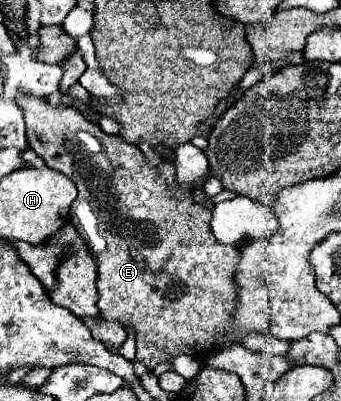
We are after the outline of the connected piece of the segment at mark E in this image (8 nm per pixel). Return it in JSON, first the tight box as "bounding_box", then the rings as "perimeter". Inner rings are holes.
{"bounding_box":[16,94,240,370],"perimeter":[[[18,94],[16,102],[24,110],[30,148],[46,162],[46,166],[74,180],[78,188],[78,198],[70,210],[70,222],[80,232],[98,266],[96,288],[100,294],[100,318],[118,320],[128,332],[134,332],[134,362],[144,362],[148,370],[154,370],[158,364],[170,362],[180,354],[204,362],[222,342],[228,342],[228,326],[238,308],[234,272],[240,252],[234,246],[216,242],[210,230],[212,210],[194,202],[192,190],[184,190],[174,182],[174,162],[162,160],[162,164],[152,166],[134,144],[120,136],[106,134],[74,106],[52,106],[32,94]]]}

